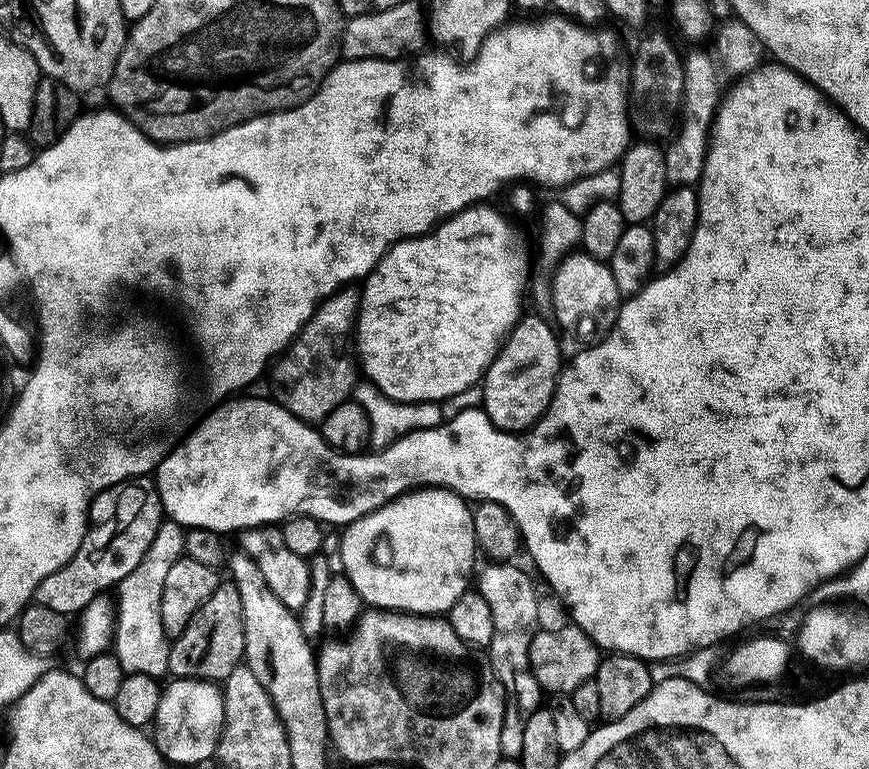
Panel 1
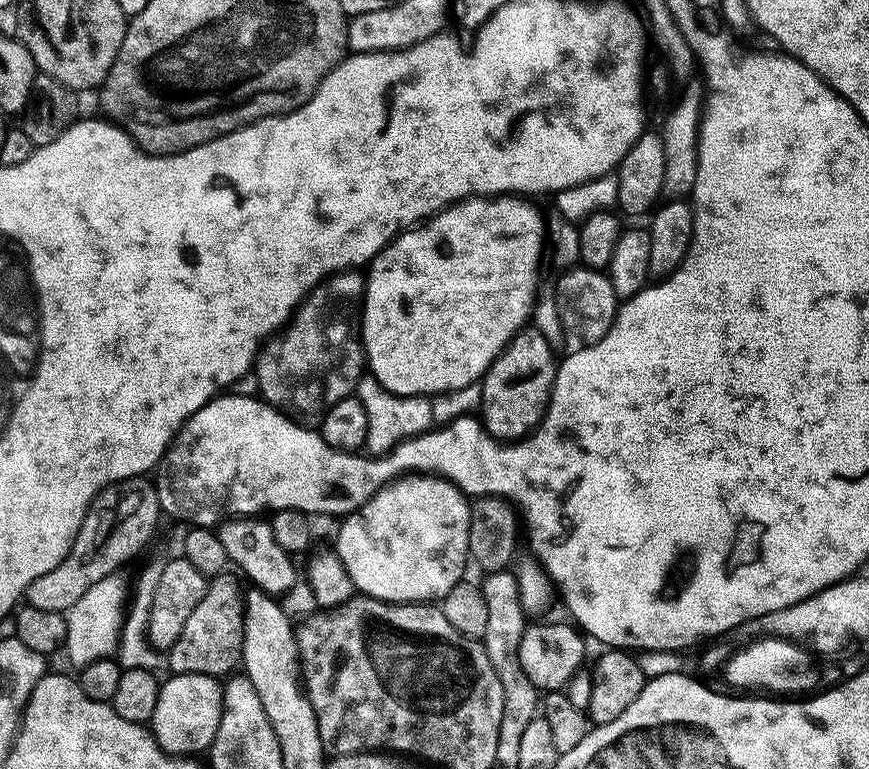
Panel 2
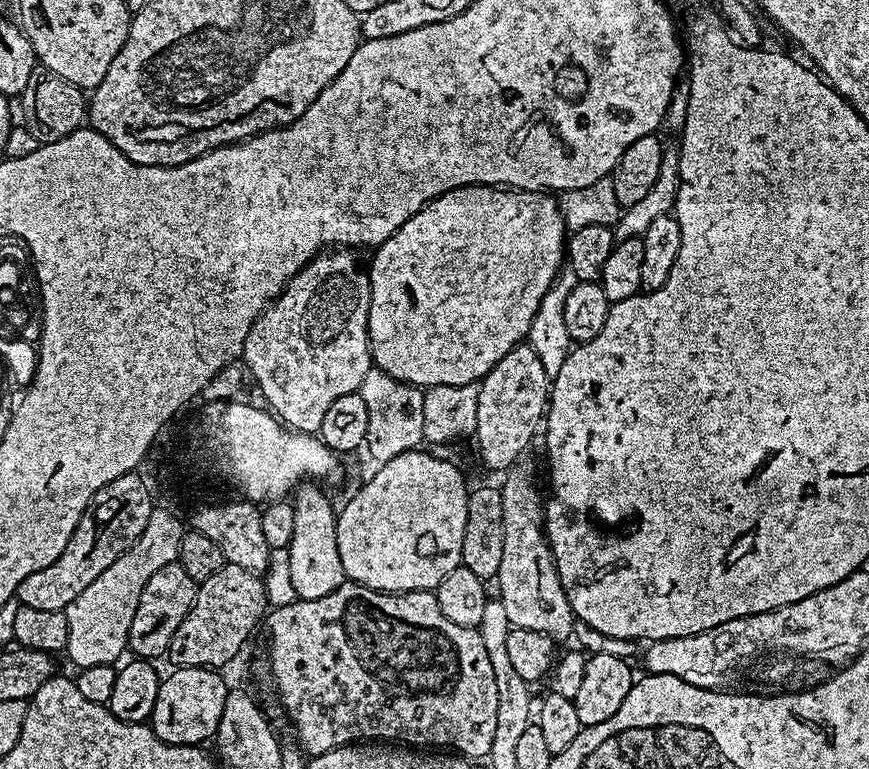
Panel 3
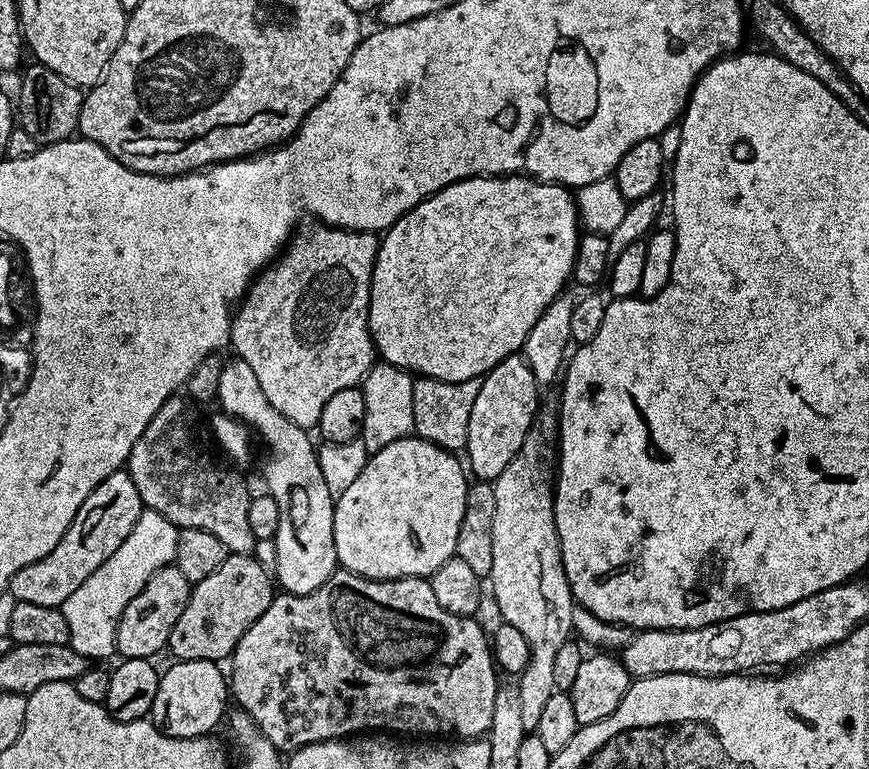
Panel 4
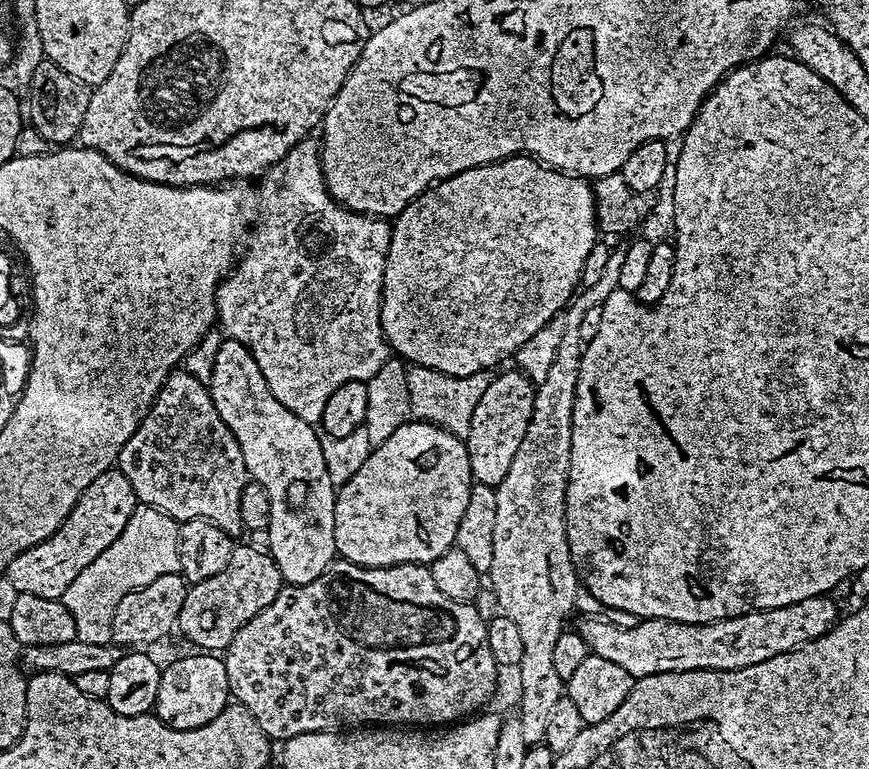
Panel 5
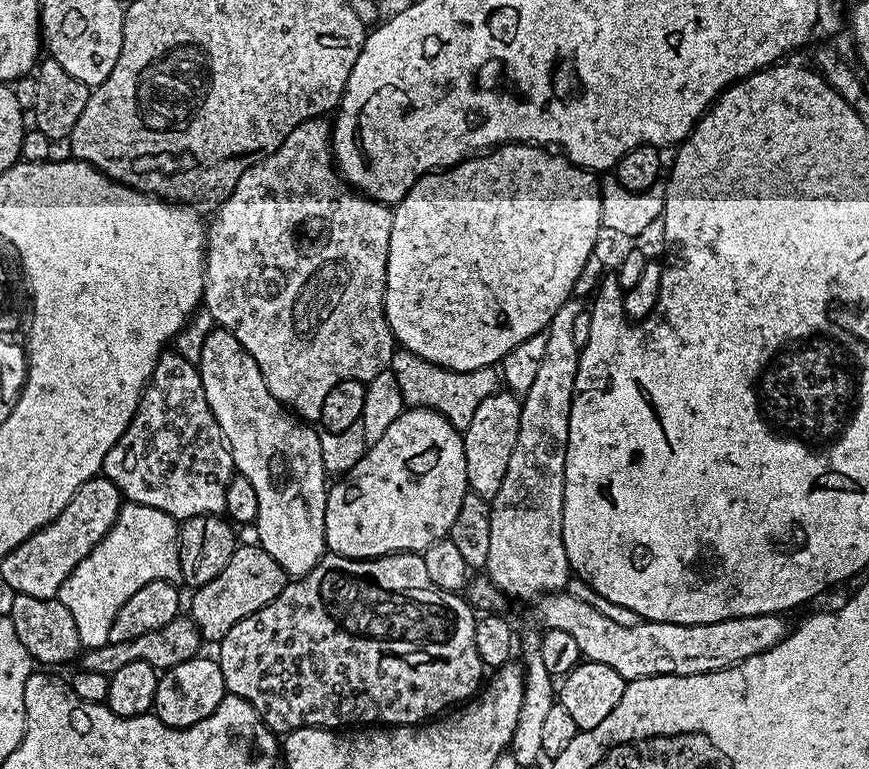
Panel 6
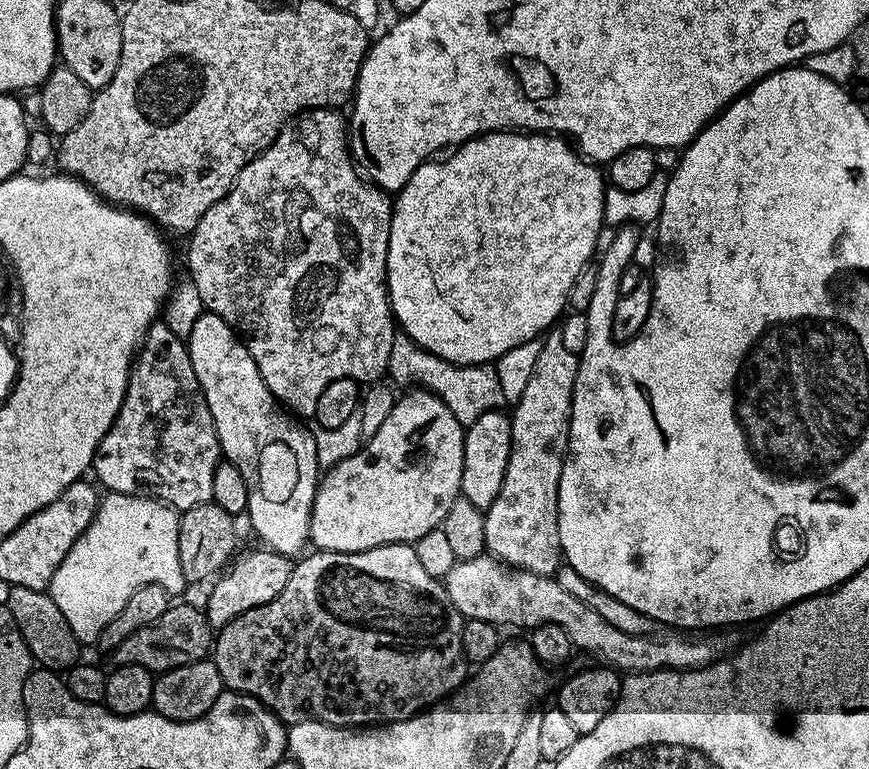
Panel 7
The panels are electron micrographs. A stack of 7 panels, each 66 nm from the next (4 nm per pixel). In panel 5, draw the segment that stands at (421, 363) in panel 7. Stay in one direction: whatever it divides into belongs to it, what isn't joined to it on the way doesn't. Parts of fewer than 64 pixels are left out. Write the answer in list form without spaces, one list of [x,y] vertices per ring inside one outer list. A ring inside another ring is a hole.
[[[420,365],[409,367],[405,373],[409,415],[415,420],[437,425],[455,436],[467,437],[474,408],[478,406],[478,401],[491,382],[493,373],[484,369],[478,374],[448,376]]]

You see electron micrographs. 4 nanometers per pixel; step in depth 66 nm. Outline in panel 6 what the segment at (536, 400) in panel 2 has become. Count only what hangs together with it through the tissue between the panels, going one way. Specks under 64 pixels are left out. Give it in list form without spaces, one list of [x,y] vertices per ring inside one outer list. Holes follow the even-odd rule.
[[[499,390],[483,399],[474,413],[474,418],[462,432],[466,450],[466,474],[468,487],[473,493],[485,498],[492,498],[502,486],[510,461],[518,441],[519,414],[521,401],[507,390]]]

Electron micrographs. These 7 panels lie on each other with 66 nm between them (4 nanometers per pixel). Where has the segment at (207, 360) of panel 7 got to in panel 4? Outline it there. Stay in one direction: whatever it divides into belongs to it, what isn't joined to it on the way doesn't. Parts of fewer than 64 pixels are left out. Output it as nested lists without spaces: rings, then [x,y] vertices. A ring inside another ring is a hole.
[[[232,358],[232,361],[225,363],[218,378],[218,386],[215,399],[224,408],[223,411],[231,416],[233,420],[240,421],[253,433],[260,435],[262,443],[268,447],[268,461],[264,464],[264,484],[267,495],[278,502],[278,526],[274,537],[276,544],[276,572],[274,574],[277,583],[281,584],[284,592],[302,594],[313,593],[318,586],[324,585],[329,578],[337,571],[339,560],[334,546],[334,510],[336,505],[330,492],[327,489],[326,481],[322,476],[322,469],[319,466],[317,456],[317,445],[312,445],[312,440],[307,431],[290,422],[262,394],[262,386],[258,386],[258,377],[254,370],[242,359]]]

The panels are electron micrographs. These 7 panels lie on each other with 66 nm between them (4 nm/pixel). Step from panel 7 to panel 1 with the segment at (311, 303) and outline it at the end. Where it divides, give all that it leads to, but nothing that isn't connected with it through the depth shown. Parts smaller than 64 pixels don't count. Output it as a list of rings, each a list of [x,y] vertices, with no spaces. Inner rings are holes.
[[[348,290],[337,291],[320,301],[295,339],[270,368],[271,395],[276,403],[305,422],[322,422],[326,414],[334,410],[334,406],[344,403],[353,395],[358,383],[357,361],[348,357],[348,348],[343,344],[343,340],[347,336],[349,339],[354,332],[358,296],[355,291],[344,291]]]

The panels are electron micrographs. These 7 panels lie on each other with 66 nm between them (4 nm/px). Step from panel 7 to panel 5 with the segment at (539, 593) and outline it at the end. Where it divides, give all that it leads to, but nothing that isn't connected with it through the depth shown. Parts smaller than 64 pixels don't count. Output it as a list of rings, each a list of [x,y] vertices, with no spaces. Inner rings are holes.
[[[739,616],[709,624],[679,624],[673,620],[640,620],[629,624],[632,624],[629,628],[619,628],[618,625],[607,624],[604,620],[584,620],[578,628],[578,635],[591,655],[612,662],[631,676],[633,681],[658,674],[733,672],[736,668],[758,666],[758,662],[766,662],[778,654],[786,654],[800,644],[828,632],[833,626],[828,620],[742,620]]]

